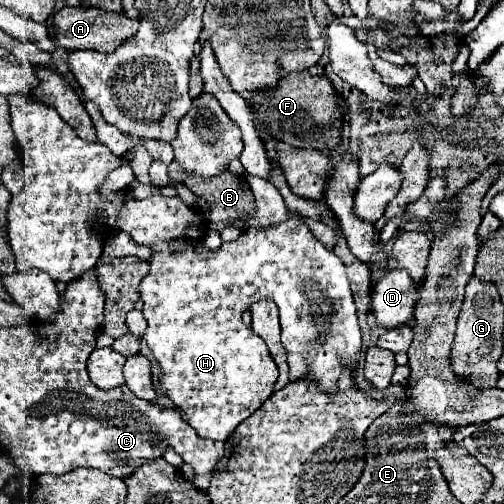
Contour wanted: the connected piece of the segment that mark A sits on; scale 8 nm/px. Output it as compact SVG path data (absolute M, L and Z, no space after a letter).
M64 6L62 10L54 12L52 22L54 22L54 26L52 26L50 38L56 42L56 46L62 46L66 50L112 52L126 38L134 36L138 30L138 20L130 20L126 14L112 14L112 12L104 12L100 8L84 8L84 6L78 6L78 8Z

